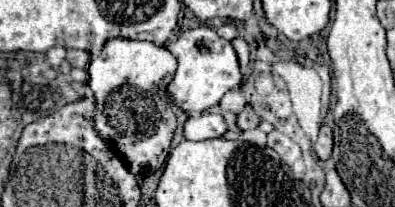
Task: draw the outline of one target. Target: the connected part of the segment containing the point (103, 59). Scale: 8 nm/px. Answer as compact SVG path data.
M112 38L88 66L90 88L96 96L94 128L98 136L120 152L134 176L152 176L168 158L176 132L176 116L168 100L168 84L176 72L176 58L166 46Z

